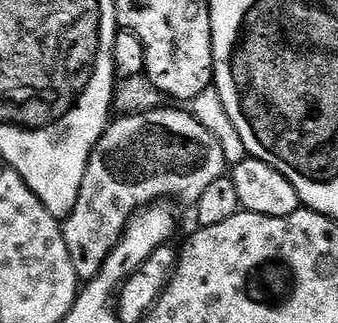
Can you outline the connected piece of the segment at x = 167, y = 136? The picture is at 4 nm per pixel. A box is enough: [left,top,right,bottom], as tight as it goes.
[62,105,228,281]

